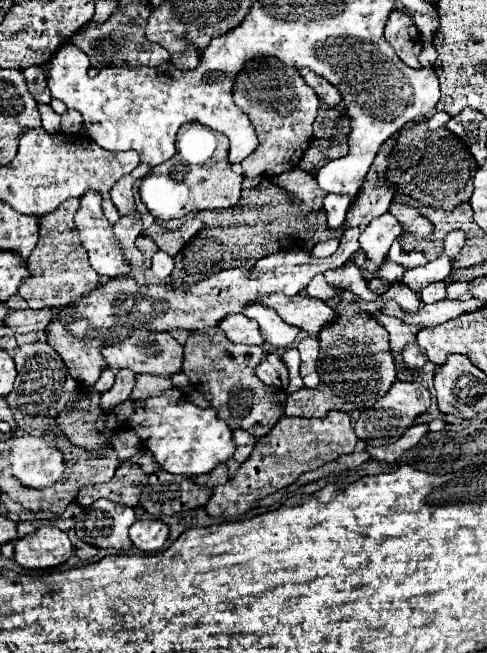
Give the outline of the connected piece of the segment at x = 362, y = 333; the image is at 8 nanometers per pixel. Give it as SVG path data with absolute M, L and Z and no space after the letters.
M341 303L335 309L339 315L335 323L325 327L319 333L321 355L319 355L319 387L300 390L287 395L285 415L293 417L325 417L329 411L339 409L351 413L353 409L367 409L381 399L391 383L395 381L395 363L389 351L387 331L365 313L347 313L361 311L355 303Z

